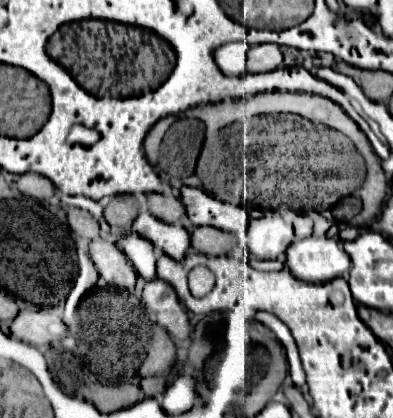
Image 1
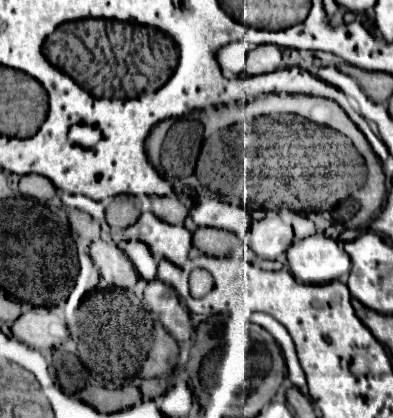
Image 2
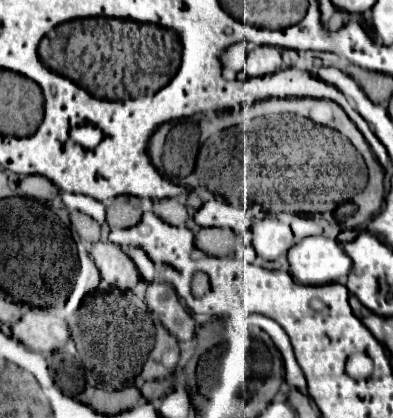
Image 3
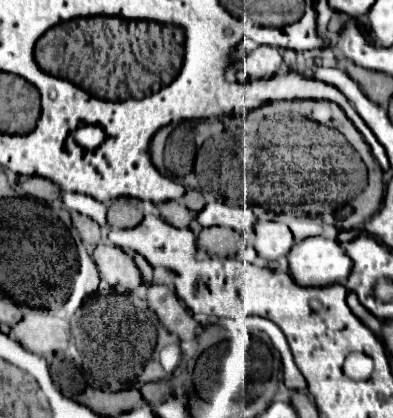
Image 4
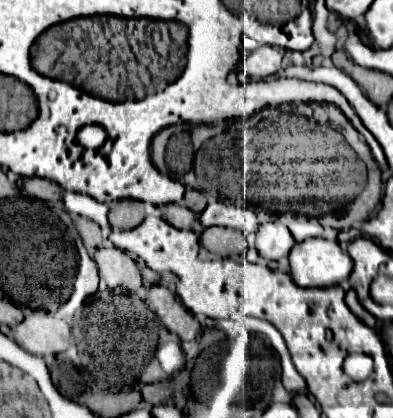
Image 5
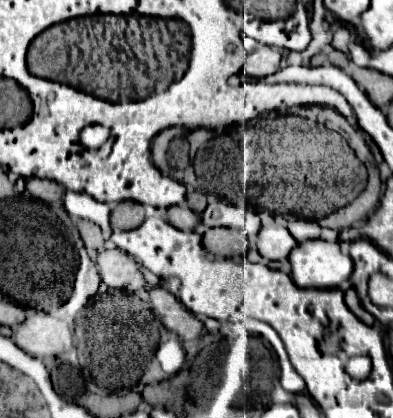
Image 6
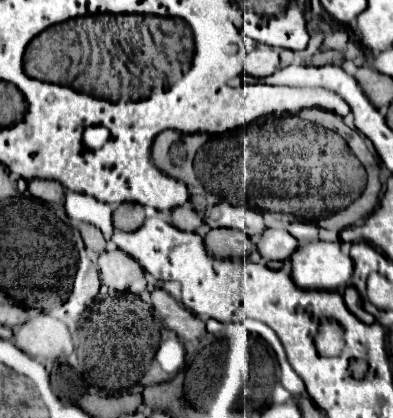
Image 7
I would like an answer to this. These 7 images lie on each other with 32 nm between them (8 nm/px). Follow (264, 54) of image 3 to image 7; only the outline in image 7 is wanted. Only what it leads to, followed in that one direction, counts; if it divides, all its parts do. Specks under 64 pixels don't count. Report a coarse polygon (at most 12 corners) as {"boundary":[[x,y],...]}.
{"boundary":[[276,48],[248,52],[244,70],[254,78],[274,74],[280,64]]}

